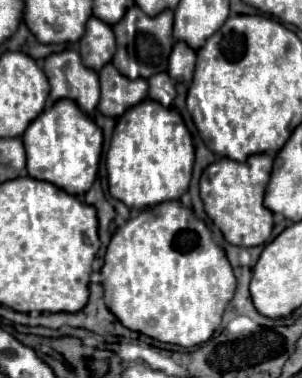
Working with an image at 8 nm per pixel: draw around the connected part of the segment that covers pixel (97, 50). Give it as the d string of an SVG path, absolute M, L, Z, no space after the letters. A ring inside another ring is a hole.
M91 17L87 31L79 41L79 53L89 69L101 71L101 67L105 67L115 55L113 29L107 23L101 23L101 19Z

